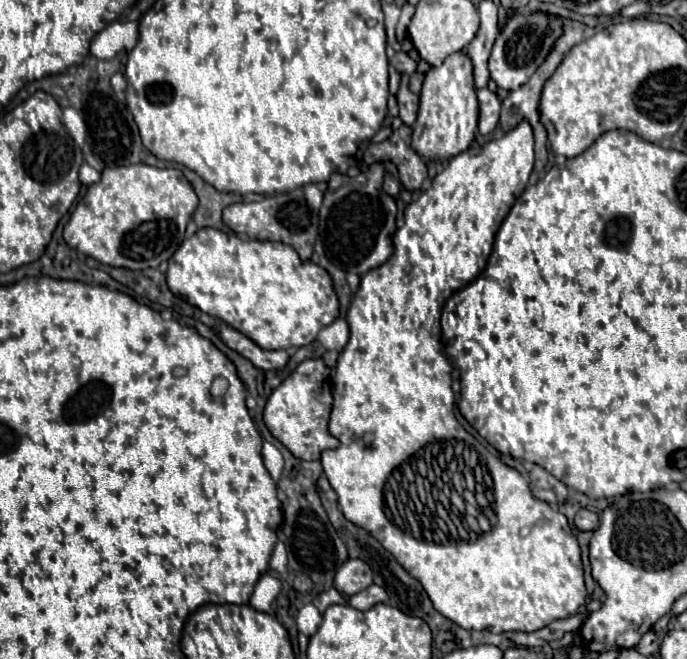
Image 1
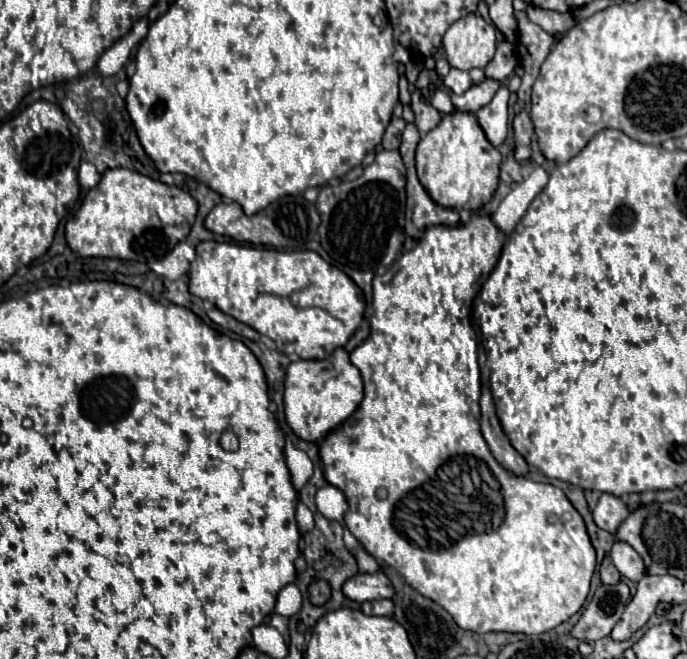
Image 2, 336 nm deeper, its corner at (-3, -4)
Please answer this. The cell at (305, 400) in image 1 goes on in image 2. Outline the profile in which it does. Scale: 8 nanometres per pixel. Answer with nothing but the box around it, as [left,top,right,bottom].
[283,349,363,441]

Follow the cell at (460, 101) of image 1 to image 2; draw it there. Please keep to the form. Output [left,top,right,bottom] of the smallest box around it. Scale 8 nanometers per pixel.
[417,109,501,211]

